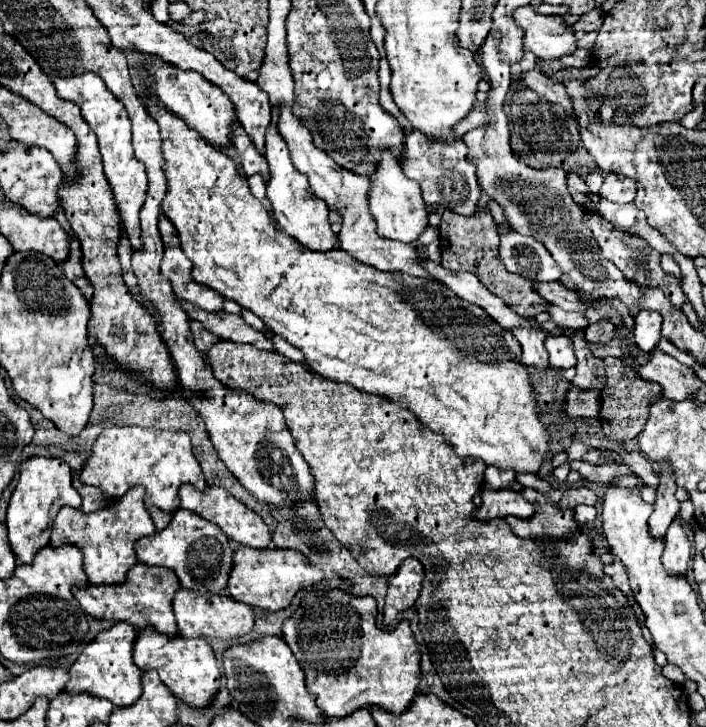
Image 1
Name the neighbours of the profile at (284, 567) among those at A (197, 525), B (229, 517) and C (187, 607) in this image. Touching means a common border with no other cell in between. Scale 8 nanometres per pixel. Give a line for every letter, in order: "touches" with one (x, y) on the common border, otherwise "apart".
A: touches (230, 571)
B: touches (253, 547)
C: touches (239, 600)

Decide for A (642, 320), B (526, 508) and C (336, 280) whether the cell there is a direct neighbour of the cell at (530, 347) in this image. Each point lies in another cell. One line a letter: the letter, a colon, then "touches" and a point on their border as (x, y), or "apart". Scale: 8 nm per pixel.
A: apart
B: apart
C: touches (520, 349)

